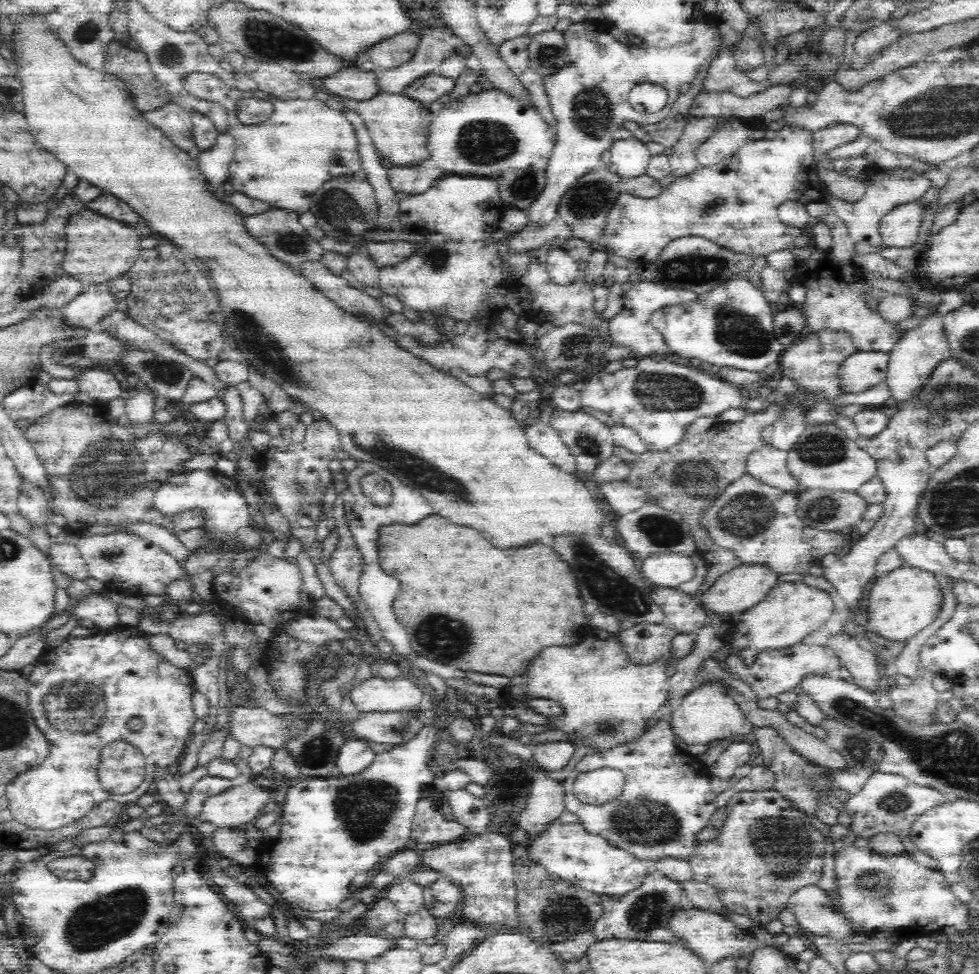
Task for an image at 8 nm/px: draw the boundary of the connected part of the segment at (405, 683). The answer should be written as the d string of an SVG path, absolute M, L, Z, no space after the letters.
M406 676L396 682L370 678L356 686L352 692L352 702L360 714L376 710L406 710L418 712L424 692Z

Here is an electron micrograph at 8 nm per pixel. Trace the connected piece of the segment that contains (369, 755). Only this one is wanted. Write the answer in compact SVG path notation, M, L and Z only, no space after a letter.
M348 740L340 748L338 770L340 770L342 776L362 774L364 770L368 770L372 766L372 762L376 760L376 756L378 754L374 754L374 750L370 748L368 740Z

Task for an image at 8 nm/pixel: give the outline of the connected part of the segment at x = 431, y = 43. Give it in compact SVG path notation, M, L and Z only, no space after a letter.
M446 28L444 32L438 32L438 30L424 32L418 48L414 52L414 58L410 58L410 62L398 66L398 68L384 68L384 70L376 68L374 70L374 78L376 78L380 94L402 96L404 88L408 84L412 84L414 80L434 74L440 68L444 68L442 62L452 52L472 56L472 52L466 48L466 44L462 44L462 40L458 40L450 28Z

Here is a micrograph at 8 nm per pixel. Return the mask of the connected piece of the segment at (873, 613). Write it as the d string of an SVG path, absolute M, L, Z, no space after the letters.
M908 564L882 576L880 580L872 582L870 586L870 606L868 606L868 630L874 632L874 636L890 642L908 642L914 636L918 636L922 630L926 630L942 612L944 596L942 586L930 572L910 568Z

